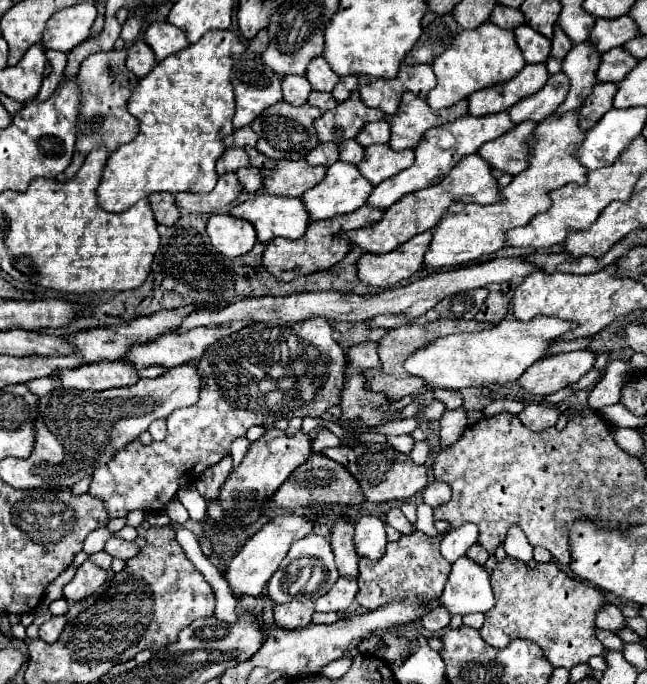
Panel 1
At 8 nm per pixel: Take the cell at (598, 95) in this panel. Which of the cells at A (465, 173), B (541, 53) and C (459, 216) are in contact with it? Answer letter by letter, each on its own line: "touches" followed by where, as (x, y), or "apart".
A: apart
B: apart
C: touches (579, 121)

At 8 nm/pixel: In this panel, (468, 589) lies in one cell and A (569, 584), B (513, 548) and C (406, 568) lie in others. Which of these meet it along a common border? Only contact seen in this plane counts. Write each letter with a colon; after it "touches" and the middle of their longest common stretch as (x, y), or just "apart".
A: touches (493, 594)
B: apart
C: touches (446, 581)

